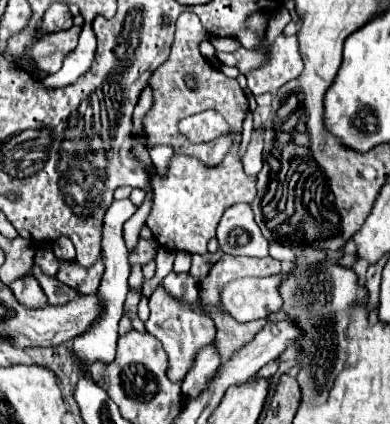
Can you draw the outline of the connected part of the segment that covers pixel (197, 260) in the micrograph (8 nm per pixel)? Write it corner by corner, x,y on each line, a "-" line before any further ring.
219,249
214,253
205,255
193,254
191,260
190,274
197,280
202,281
208,274
208,270
215,262
221,259
224,252

